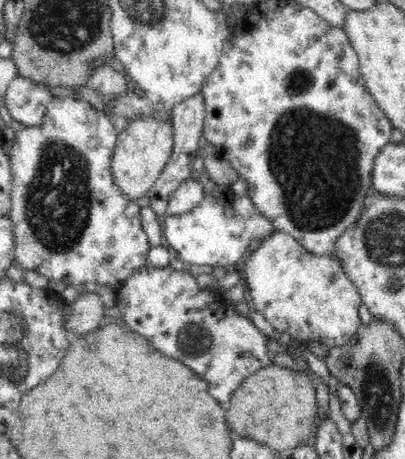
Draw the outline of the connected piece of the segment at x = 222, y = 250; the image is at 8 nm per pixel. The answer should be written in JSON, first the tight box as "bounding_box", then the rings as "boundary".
{"bounding_box":[162,185,274,267],"boundary":[[[217,185],[209,195],[205,195],[203,201],[191,209],[190,212],[179,215],[165,216],[162,237],[164,242],[171,245],[175,251],[178,251],[178,257],[187,265],[197,265],[206,267],[229,267],[235,265],[243,259],[243,254],[247,251],[252,239],[264,240],[270,233],[274,232],[273,224],[270,219],[261,215],[257,211],[255,204],[250,197],[242,195],[240,198],[230,192],[228,186]]]}

